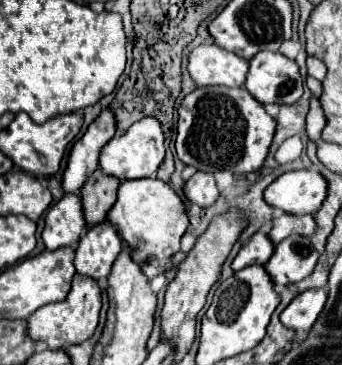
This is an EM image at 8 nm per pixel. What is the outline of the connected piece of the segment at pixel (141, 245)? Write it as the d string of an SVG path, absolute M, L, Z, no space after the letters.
M158 178L120 182L118 200L106 220L116 226L120 238L130 246L132 260L140 264L146 278L154 278L156 274L168 270L172 254L180 250L180 238L188 228L188 216L180 196Z

